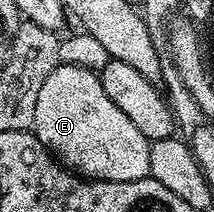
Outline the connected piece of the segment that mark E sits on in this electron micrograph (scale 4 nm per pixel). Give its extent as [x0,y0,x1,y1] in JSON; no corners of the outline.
[31,64,150,183]

